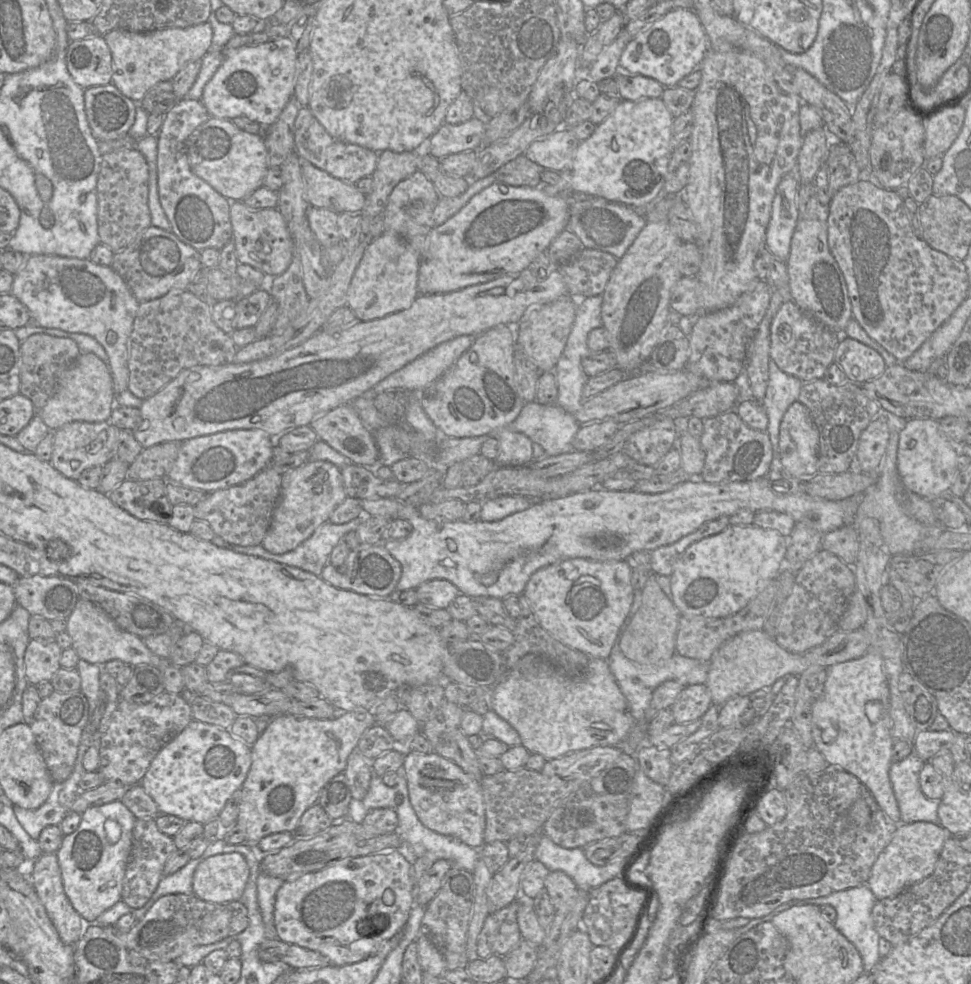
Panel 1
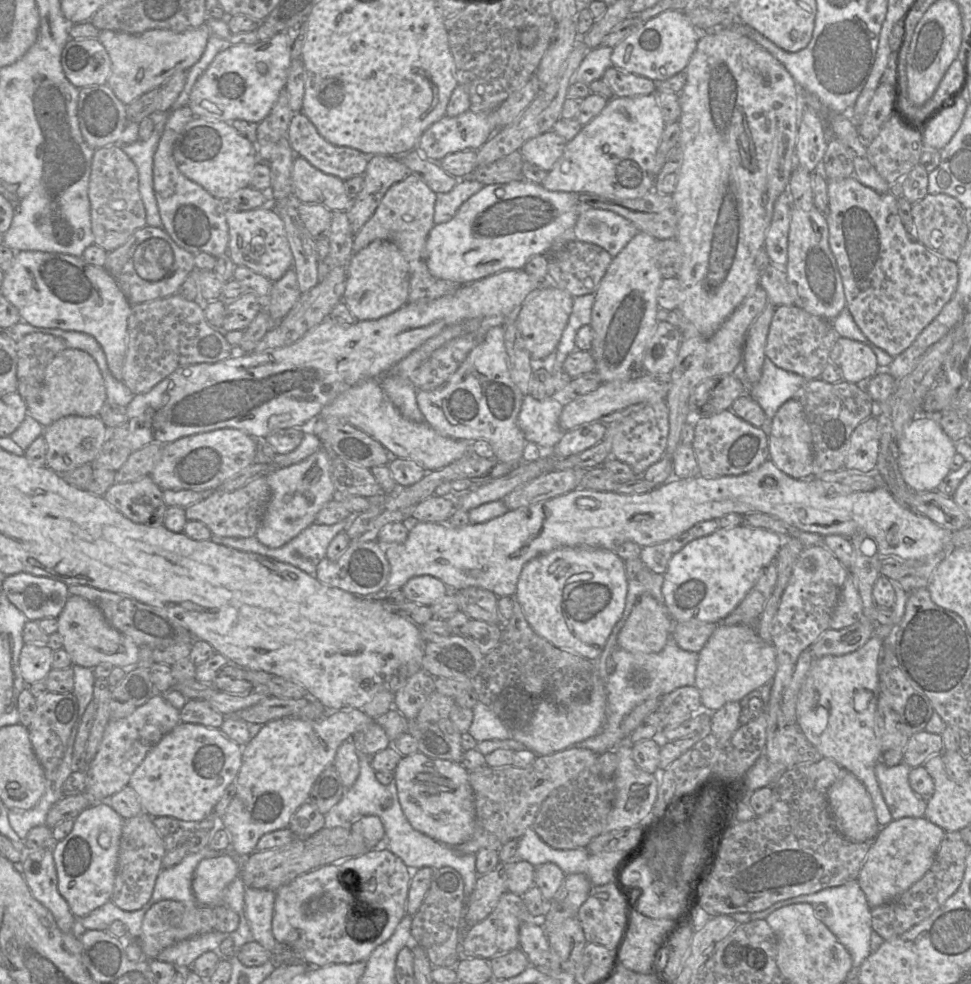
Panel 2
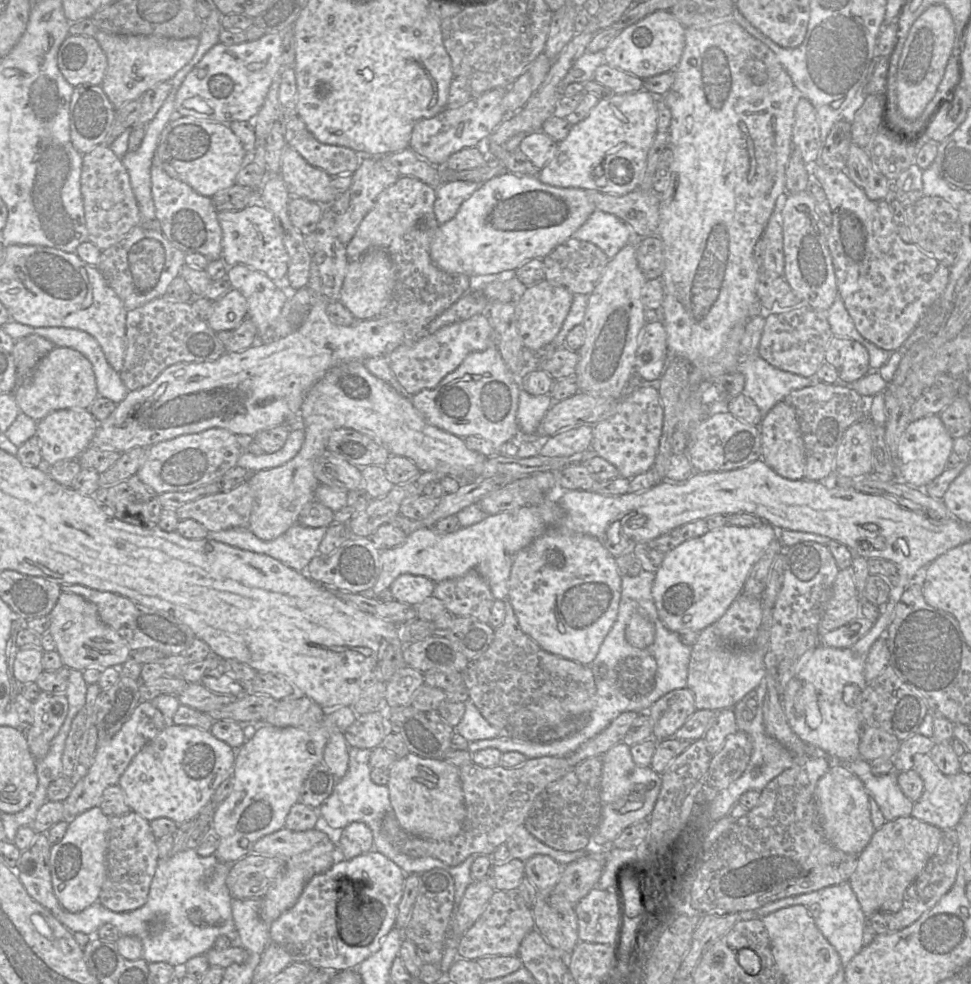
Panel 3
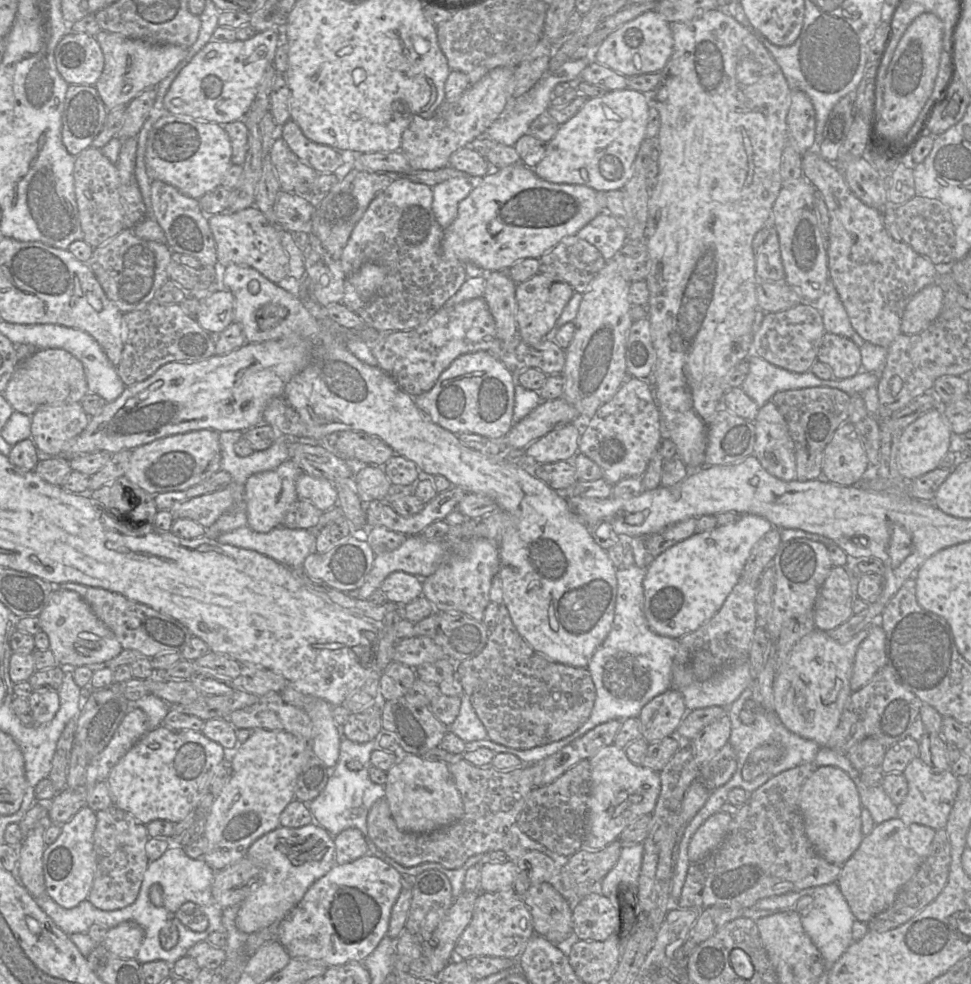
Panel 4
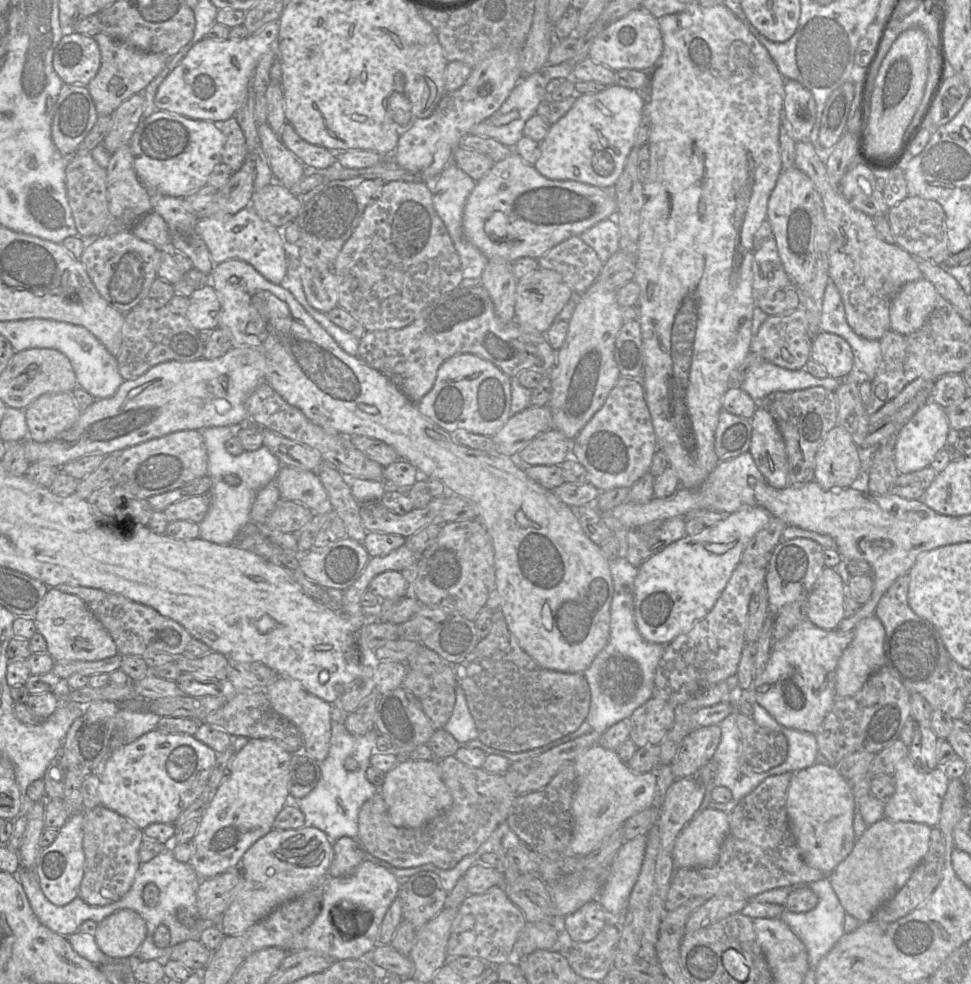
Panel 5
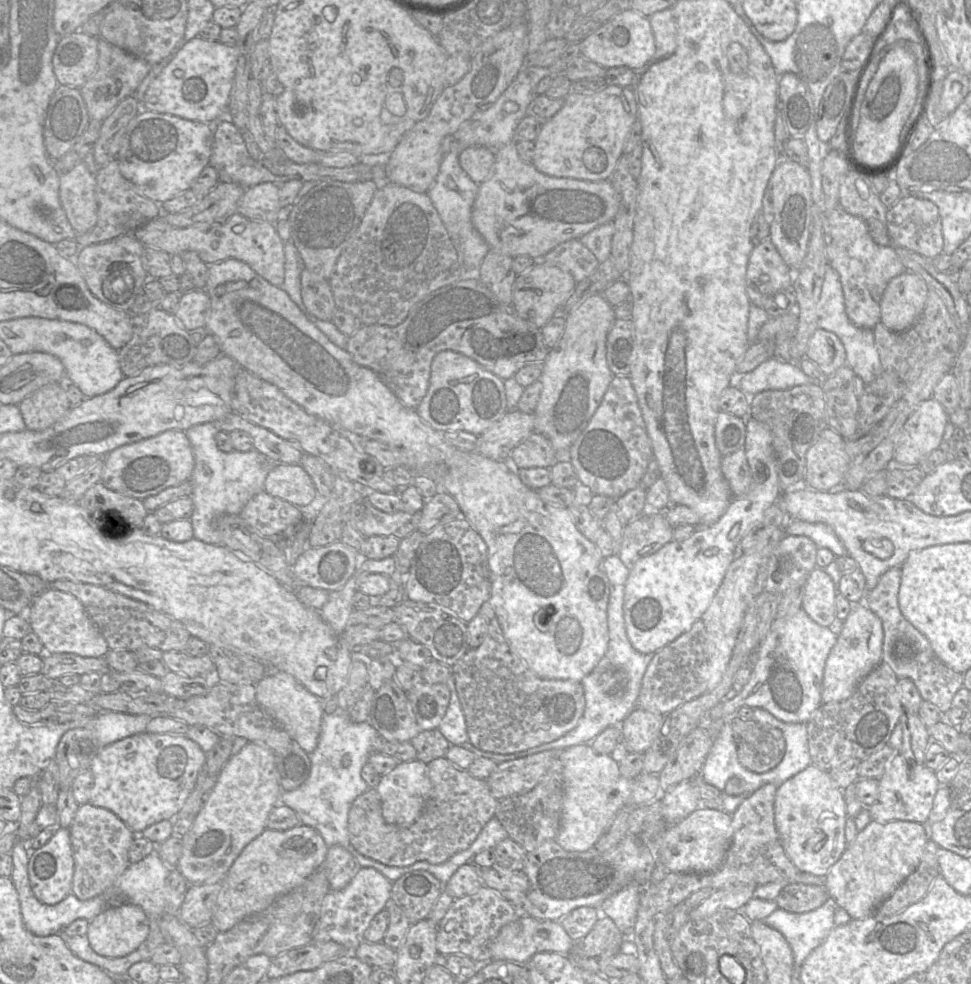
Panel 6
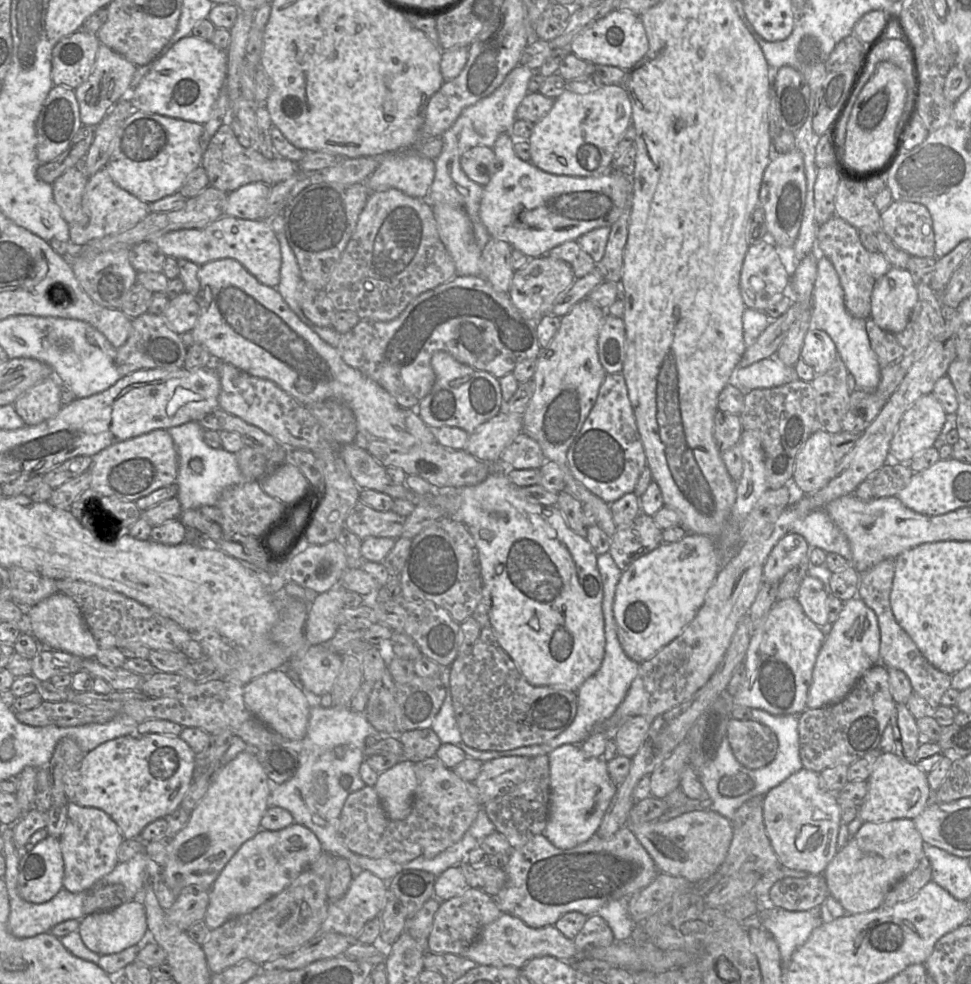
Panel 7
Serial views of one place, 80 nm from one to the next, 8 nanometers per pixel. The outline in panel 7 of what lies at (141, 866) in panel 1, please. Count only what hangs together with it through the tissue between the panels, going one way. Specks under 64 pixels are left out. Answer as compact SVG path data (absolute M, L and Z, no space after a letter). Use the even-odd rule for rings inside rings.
M67 803L67 821L59 837L64 860L63 888L74 892L90 890L100 879L111 873L118 862L117 850L124 840L116 822L103 810Z

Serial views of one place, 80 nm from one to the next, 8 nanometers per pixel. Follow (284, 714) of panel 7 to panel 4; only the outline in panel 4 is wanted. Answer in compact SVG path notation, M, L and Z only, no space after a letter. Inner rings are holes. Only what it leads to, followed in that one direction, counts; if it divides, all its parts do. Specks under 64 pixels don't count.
M287 685L279 692L282 700L304 710L312 721L311 749L328 769L332 769L339 758L341 727L333 720L333 706L327 701L303 694Z

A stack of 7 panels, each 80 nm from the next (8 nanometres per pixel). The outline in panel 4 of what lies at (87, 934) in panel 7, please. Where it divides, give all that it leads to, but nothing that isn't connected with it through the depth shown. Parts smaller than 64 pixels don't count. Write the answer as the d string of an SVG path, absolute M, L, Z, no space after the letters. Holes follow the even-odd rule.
M126 921L110 928L102 944L119 958L135 959L143 939L143 929L135 922Z

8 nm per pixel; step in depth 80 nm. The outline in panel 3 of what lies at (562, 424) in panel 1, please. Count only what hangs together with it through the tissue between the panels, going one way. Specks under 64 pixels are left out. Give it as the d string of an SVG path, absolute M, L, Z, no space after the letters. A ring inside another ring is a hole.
M519 386L517 425L522 435L536 436L537 428L554 400L547 395L534 396Z

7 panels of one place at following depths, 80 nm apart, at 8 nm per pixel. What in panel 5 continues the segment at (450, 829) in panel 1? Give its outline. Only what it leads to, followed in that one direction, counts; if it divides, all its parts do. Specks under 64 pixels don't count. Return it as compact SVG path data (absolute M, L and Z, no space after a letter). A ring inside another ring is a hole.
M399 760L397 765L385 774L385 780L379 792L385 801L391 823L399 828L418 828L449 809L453 803L452 796L442 779L436 760Z

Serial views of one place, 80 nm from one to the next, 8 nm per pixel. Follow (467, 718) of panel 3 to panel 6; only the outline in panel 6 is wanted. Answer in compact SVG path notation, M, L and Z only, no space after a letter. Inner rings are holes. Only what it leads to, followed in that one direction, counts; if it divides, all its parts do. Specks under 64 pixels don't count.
M453 675L449 677L445 685L451 693L450 701L446 713L437 729L451 745L459 746L464 742L468 742L469 737Z

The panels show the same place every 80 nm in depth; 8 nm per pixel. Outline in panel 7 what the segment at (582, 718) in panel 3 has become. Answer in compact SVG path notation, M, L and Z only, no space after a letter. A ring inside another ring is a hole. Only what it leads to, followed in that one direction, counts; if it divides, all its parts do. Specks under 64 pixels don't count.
M491 625L481 629L469 655L457 656L452 663L450 691L462 742L482 751L506 751L544 744L565 731L573 722L577 712L576 692L552 686L533 686L526 681L515 662L499 645Z

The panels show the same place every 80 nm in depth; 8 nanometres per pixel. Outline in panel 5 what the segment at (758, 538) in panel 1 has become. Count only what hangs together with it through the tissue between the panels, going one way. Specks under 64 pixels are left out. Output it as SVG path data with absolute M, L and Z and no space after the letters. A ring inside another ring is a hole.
M744 505L717 524L671 543L639 566L634 582L635 621L641 636L668 644L690 631L714 607L747 544L771 517L763 507Z

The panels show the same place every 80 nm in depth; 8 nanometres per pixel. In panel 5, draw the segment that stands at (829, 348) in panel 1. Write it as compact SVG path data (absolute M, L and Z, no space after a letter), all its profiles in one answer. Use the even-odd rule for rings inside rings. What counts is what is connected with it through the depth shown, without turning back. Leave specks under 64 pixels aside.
M798 307L787 314L768 316L753 336L751 352L777 366L790 370L801 370L810 359L812 340L808 335L806 312L802 307Z

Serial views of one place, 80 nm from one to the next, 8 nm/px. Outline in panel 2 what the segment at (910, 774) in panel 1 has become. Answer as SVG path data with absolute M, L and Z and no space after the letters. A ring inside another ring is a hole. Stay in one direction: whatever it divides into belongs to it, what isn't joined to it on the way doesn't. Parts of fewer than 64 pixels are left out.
M882 762L875 766L875 774L893 820L924 817L927 799L912 790L909 784L911 769L903 762L893 767Z

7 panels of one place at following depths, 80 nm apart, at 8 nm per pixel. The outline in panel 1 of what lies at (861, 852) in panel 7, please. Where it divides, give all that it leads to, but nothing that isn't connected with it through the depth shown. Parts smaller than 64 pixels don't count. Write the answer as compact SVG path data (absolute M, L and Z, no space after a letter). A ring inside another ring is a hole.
M900 823L892 841L873 864L866 883L875 898L882 900L894 897L929 876L935 868L948 835L948 831L939 823Z

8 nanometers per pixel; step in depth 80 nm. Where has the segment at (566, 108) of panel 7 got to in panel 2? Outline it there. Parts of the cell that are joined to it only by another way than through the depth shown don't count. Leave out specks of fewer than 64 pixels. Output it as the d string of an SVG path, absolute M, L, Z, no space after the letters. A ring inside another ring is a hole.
M656 94L614 96L598 115L584 124L578 134L567 142L541 185L549 191L592 193L612 199L640 198L654 190L655 155L664 127Z

